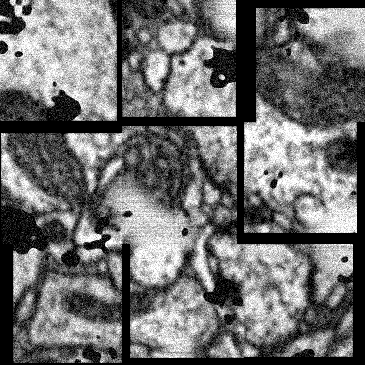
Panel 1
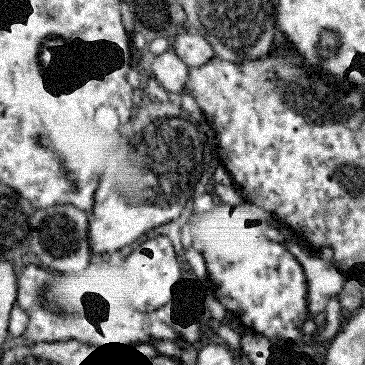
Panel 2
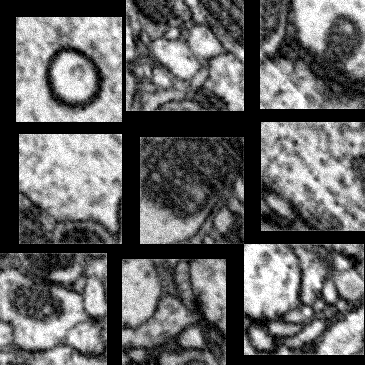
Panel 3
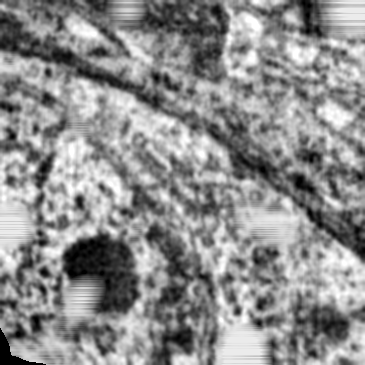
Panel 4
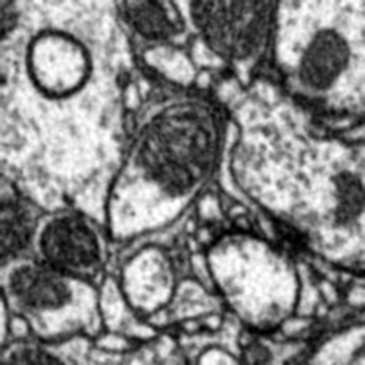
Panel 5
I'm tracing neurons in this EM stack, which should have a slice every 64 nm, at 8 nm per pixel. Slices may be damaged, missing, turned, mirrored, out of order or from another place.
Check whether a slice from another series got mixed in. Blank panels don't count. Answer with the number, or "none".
4

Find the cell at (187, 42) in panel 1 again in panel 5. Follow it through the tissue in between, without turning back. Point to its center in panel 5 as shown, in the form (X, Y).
(203, 56)

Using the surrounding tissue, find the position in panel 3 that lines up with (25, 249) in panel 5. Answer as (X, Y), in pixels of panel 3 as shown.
(10, 258)

